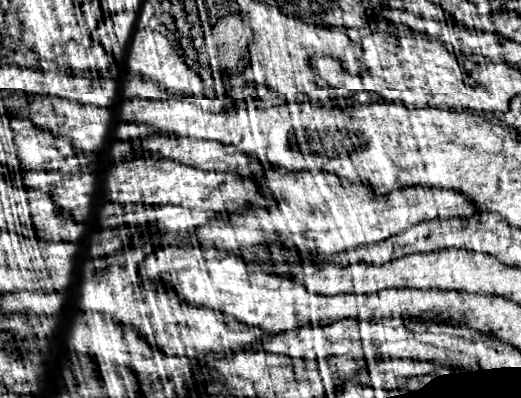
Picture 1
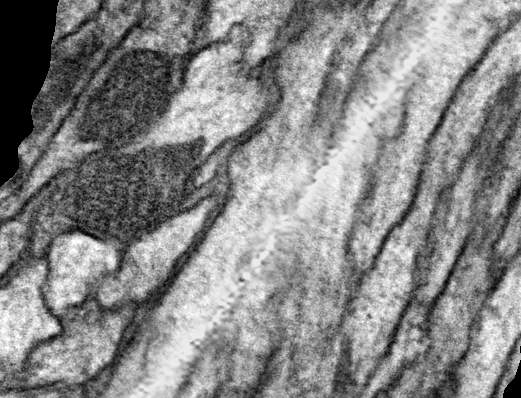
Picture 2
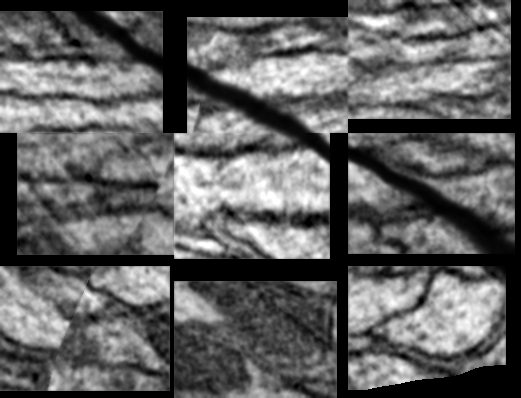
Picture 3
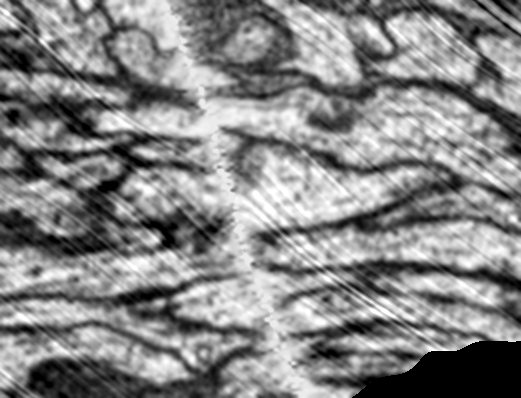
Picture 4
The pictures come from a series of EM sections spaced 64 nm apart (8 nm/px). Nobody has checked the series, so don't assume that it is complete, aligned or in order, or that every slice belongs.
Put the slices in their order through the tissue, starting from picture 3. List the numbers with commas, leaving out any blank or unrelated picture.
3, 2, 4, 1

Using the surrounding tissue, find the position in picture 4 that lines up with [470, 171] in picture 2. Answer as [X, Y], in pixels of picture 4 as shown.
[347, 306]

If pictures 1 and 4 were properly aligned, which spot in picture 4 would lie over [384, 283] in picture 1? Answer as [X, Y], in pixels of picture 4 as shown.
[376, 255]

